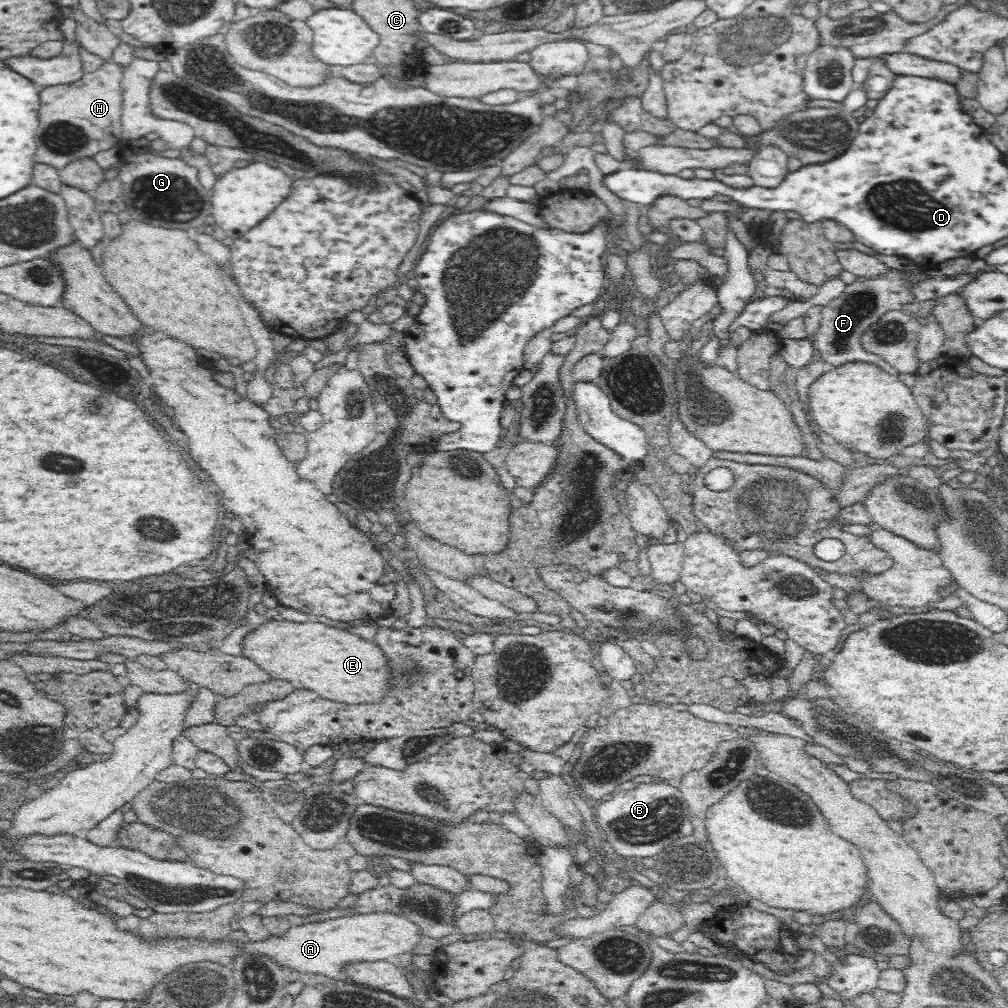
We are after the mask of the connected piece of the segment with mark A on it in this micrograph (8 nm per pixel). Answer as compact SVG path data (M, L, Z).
M372 911L368 914L340 916L339 918L332 918L322 920L320 922L310 922L302 926L290 926L284 938L268 937L267 940L259 942L252 942L248 939L240 941L246 942L246 947L252 951L260 951L270 955L281 966L294 968L300 972L302 976L321 977L326 976L328 982L341 979L339 974L339 966L344 961L394 961L397 957L406 952L411 953L420 938L422 938L422 927L415 924L408 915L404 913L394 913L394 911Z

